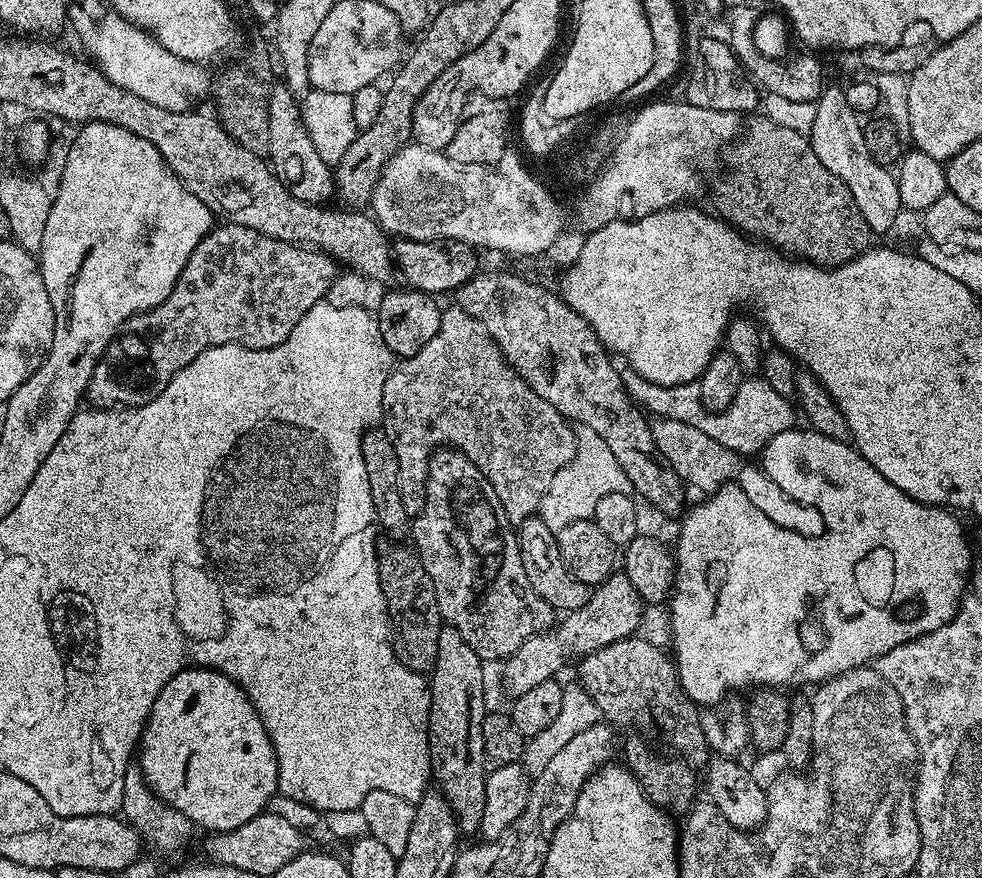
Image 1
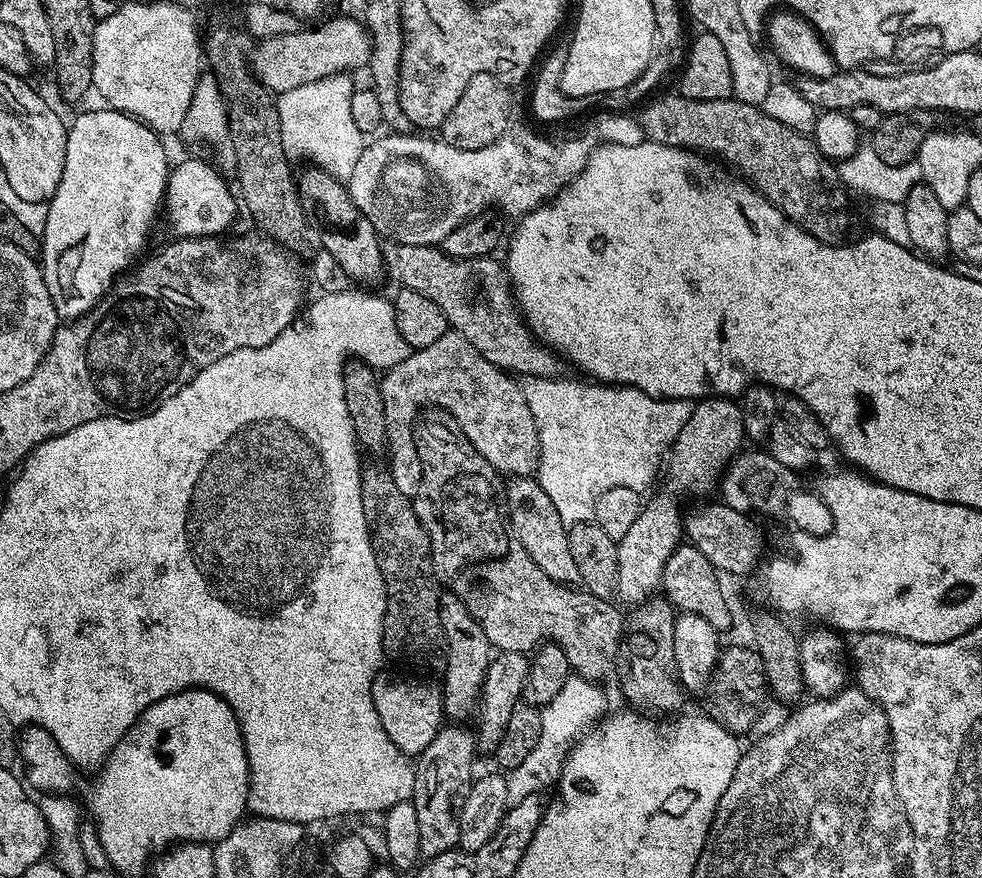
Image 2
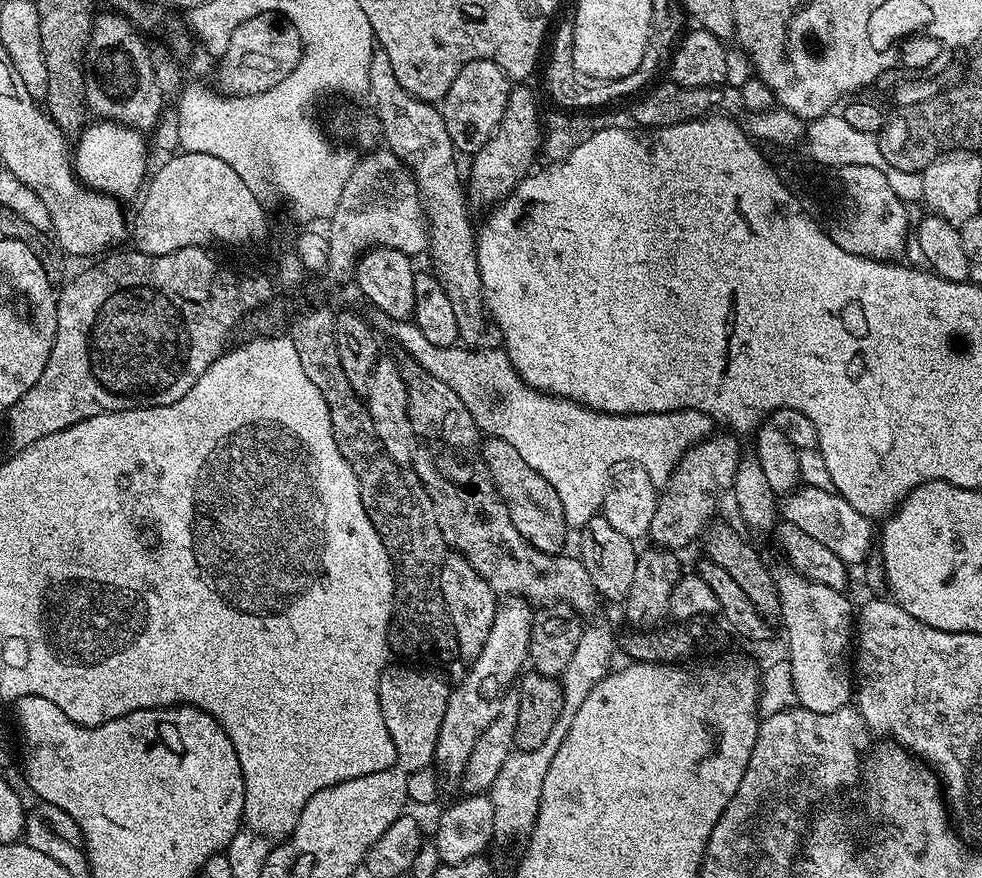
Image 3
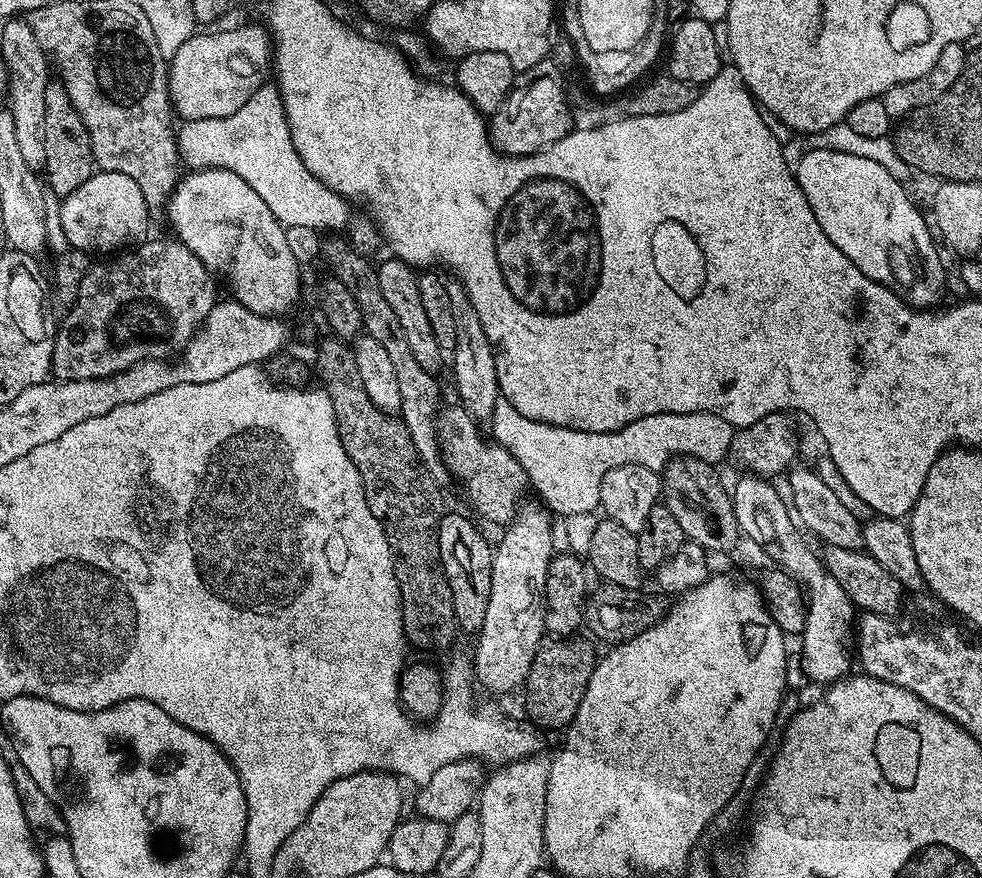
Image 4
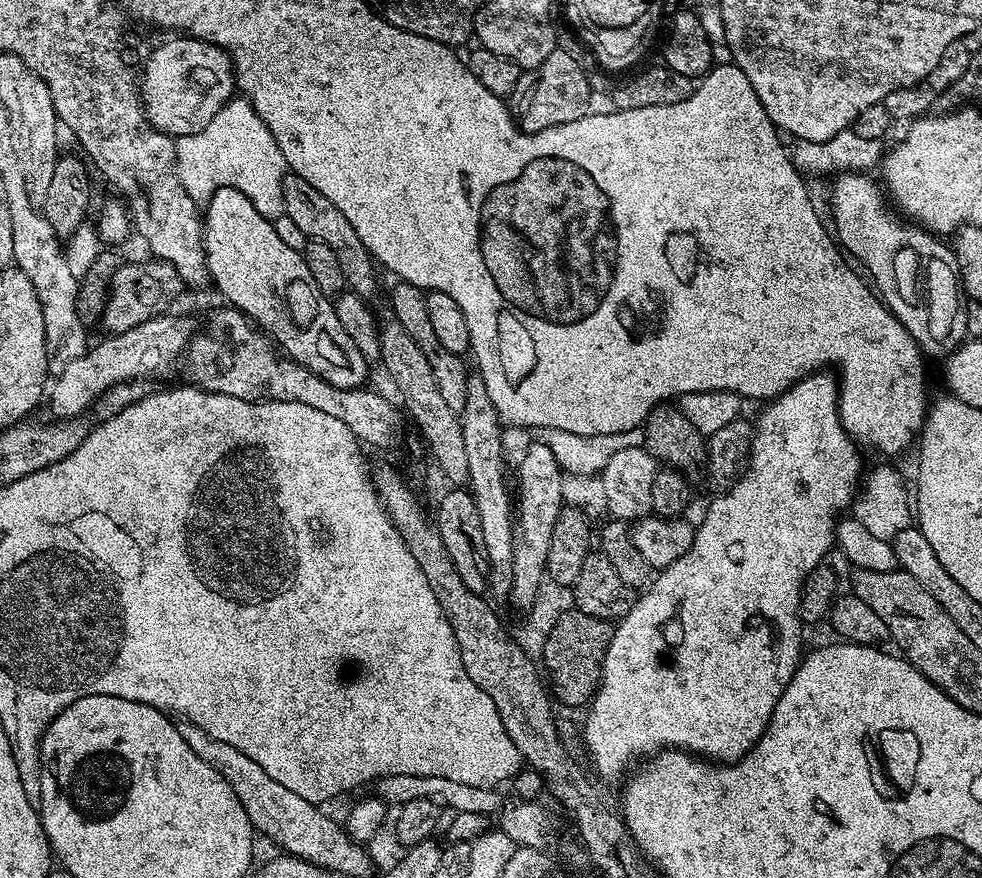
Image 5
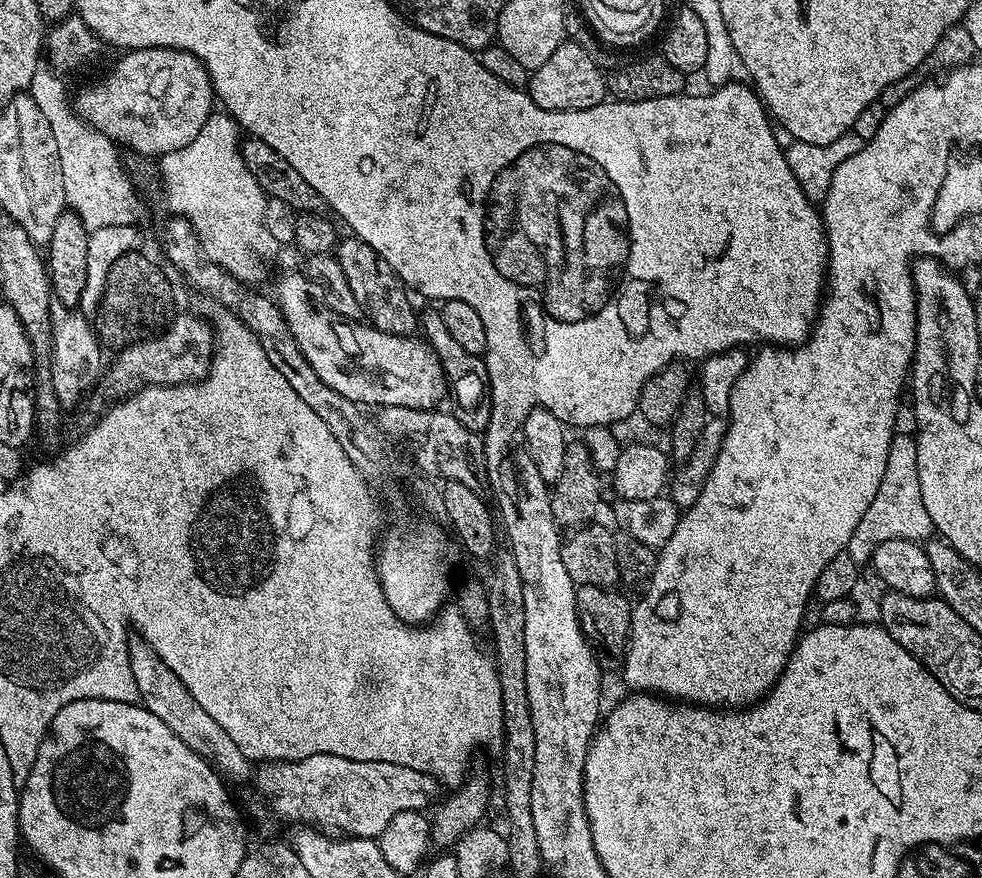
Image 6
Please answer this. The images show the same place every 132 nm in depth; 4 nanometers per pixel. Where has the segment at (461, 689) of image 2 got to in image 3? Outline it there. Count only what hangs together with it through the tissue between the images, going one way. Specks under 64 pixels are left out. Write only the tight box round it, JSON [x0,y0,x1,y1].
[440,554,498,662]

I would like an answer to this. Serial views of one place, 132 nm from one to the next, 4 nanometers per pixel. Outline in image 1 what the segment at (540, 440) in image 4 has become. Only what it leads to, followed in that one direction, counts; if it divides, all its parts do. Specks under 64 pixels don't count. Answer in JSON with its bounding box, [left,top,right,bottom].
[539,367,798,534]

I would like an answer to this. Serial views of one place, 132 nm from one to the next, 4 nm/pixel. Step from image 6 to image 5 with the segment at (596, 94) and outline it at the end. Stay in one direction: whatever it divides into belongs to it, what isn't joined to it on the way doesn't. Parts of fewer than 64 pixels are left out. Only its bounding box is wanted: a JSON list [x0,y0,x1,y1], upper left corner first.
[510,50,592,132]

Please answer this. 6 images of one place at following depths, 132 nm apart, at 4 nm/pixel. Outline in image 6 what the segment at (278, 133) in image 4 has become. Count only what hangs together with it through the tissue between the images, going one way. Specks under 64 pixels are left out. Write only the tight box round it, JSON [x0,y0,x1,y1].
[159,111,278,286]

